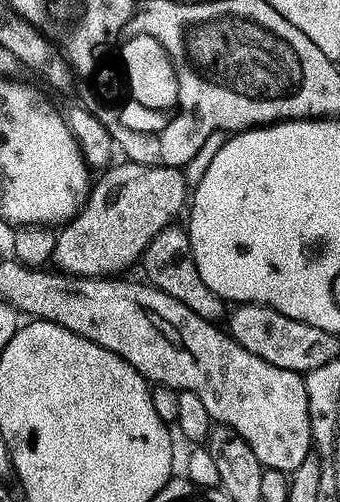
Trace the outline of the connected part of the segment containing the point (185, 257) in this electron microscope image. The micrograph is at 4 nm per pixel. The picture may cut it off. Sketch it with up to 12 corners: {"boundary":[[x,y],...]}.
{"boundary":[[188,229],[145,250],[148,285],[216,323],[226,303],[199,276]]}

